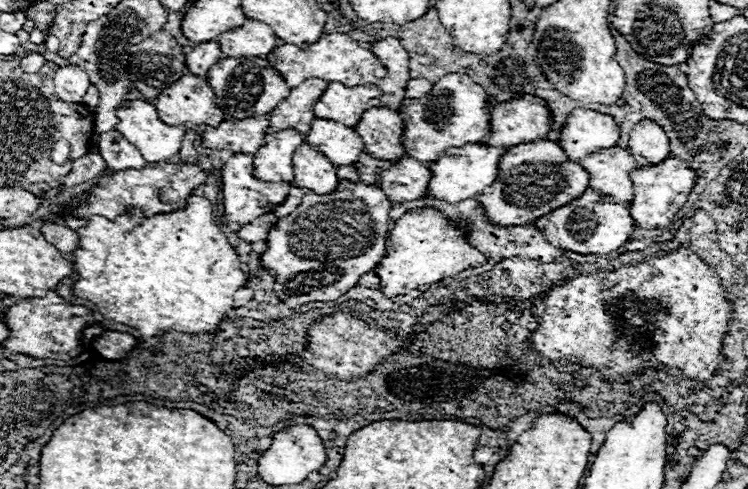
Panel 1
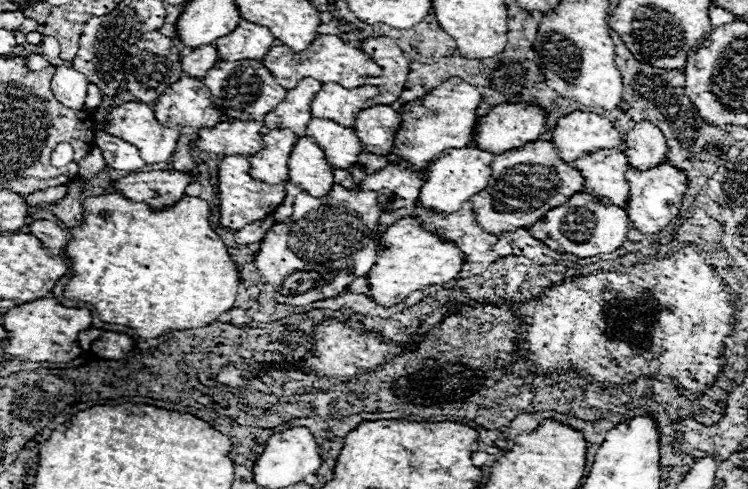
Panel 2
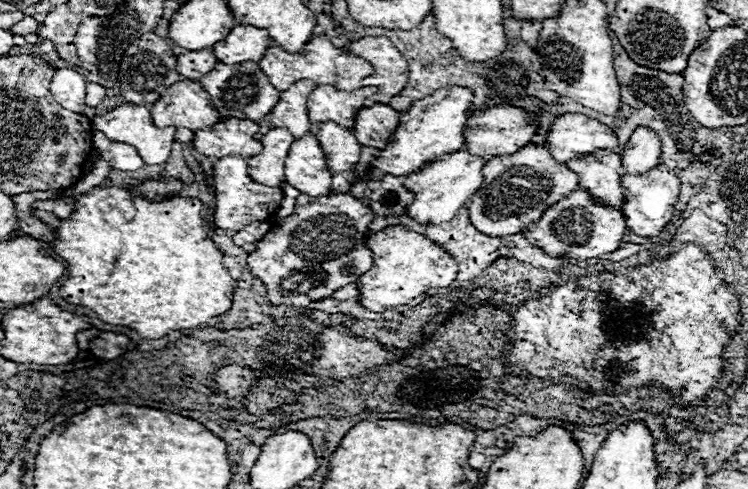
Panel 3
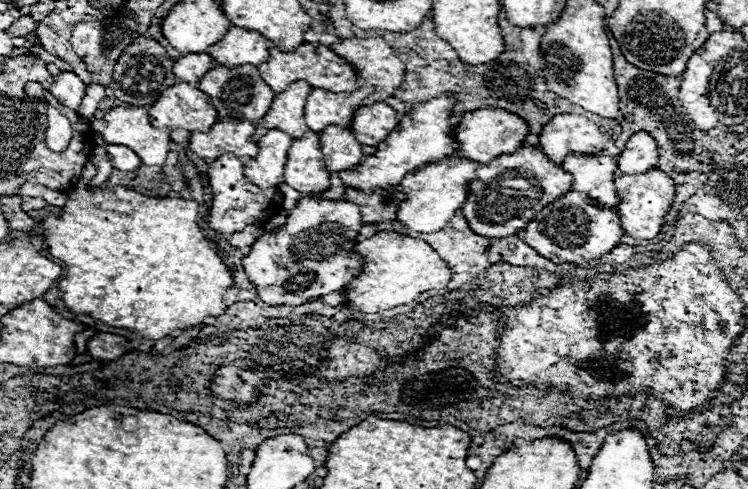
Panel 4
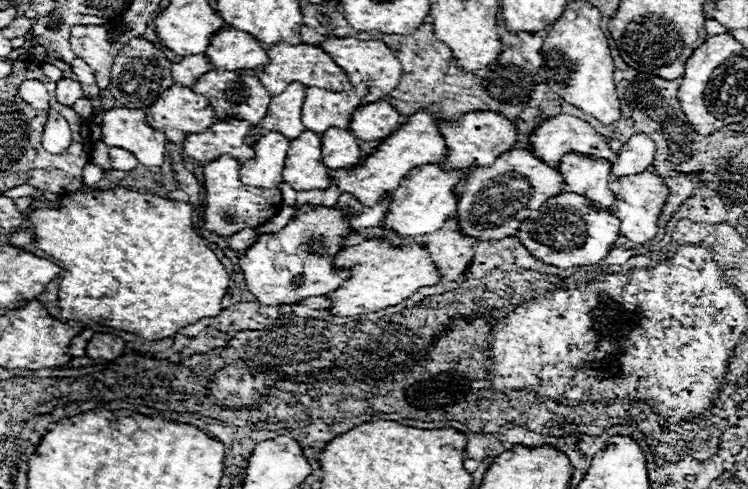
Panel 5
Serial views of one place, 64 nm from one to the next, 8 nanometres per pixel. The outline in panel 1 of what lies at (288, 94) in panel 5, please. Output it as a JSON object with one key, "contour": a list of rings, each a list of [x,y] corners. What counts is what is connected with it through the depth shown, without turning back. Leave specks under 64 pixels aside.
{"contour":[[[308,78],[300,86],[290,90],[288,100],[282,100],[266,118],[270,120],[270,132],[280,132],[280,130],[300,130],[302,134],[308,132],[310,122],[314,120],[314,104],[320,98],[320,92],[328,88],[326,80],[318,78]]]}

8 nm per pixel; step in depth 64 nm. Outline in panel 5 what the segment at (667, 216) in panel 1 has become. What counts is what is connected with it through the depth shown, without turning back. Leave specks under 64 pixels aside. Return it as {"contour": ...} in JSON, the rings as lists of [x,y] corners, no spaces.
{"contour":[[[642,172],[642,174],[622,176],[618,180],[612,180],[610,186],[612,186],[614,198],[616,198],[610,212],[620,220],[620,234],[638,244],[652,240],[658,232],[658,218],[666,204],[668,192],[670,192],[668,186],[664,184],[664,180],[652,172]]]}

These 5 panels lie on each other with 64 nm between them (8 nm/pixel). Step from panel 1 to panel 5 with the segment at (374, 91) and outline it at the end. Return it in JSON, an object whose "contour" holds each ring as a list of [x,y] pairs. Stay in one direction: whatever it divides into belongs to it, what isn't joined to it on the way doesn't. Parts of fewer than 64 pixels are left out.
{"contour":[[[364,84],[346,90],[330,92],[322,88],[308,88],[302,106],[302,122],[306,130],[322,134],[328,128],[348,128],[352,112],[360,106],[360,100],[368,94]]]}

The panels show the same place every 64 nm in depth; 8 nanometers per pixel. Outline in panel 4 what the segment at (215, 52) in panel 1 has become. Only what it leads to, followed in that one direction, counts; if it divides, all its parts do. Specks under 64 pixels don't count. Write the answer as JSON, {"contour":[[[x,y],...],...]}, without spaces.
{"contour":[[[206,52],[202,54],[192,54],[192,56],[182,56],[176,60],[174,64],[174,76],[180,82],[188,82],[188,84],[198,84],[200,78],[210,72],[216,66],[216,62],[212,60],[212,56],[208,56]]]}

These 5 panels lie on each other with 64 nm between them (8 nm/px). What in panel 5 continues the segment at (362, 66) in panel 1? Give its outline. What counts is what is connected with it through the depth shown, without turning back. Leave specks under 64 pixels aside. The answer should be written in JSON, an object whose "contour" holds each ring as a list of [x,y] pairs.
{"contour":[[[298,44],[298,46],[272,46],[268,50],[268,58],[270,64],[266,64],[264,68],[256,68],[256,74],[260,78],[260,82],[264,84],[264,88],[268,88],[270,96],[276,96],[280,92],[284,92],[284,88],[292,82],[302,82],[308,88],[310,86],[318,86],[324,90],[332,90],[332,92],[342,92],[348,88],[354,88],[346,76],[346,72],[318,46],[312,44]]]}

